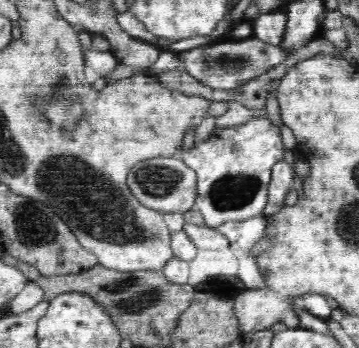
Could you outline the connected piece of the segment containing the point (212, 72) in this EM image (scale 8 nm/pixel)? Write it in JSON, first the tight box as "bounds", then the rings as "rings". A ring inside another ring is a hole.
{"bounds":[180,36,290,91],"rings":[[[255,36],[242,40],[225,38],[222,41],[202,45],[180,53],[184,70],[191,74],[203,85],[212,89],[235,91],[250,79],[264,74],[271,68],[288,60],[290,52],[284,51],[282,46],[274,46]]]}

